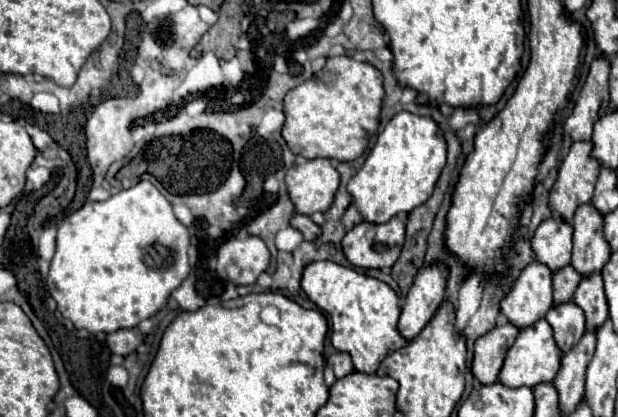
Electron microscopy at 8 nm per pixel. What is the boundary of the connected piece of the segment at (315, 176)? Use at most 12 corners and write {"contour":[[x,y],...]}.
{"contour":[[307,159],[285,177],[303,215],[327,211],[339,187],[329,159]]}

